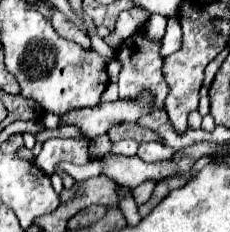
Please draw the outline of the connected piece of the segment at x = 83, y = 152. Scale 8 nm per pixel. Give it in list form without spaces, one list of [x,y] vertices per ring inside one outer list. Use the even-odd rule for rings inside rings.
[[[50,138],[36,156],[36,166],[40,166],[48,176],[52,176],[52,168],[60,162],[84,166],[90,162],[88,144],[88,138]]]

